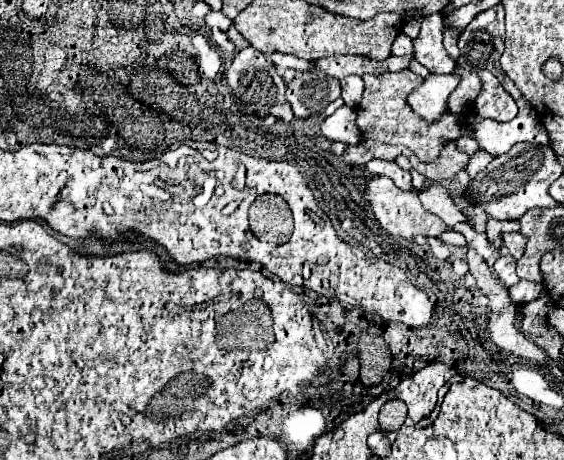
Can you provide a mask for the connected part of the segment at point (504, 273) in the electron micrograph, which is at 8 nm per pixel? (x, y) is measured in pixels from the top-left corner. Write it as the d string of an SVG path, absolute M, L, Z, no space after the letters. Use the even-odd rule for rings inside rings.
M510 255L498 259L494 265L496 265L496 273L504 283L506 287L517 284L520 281L518 275L516 275L516 259L512 259Z

